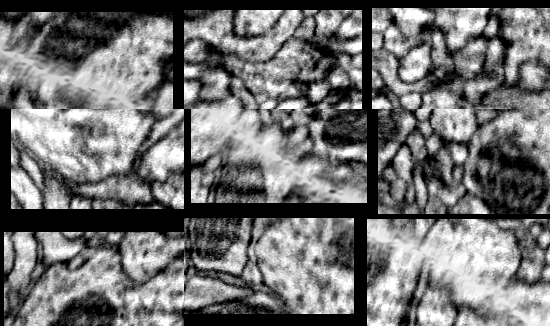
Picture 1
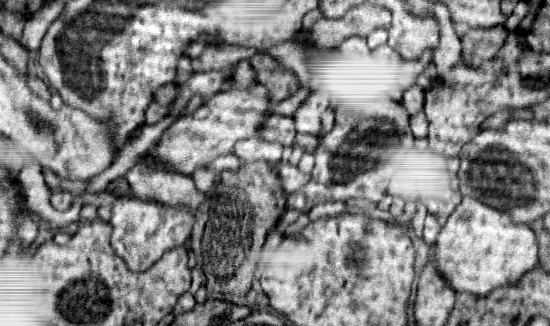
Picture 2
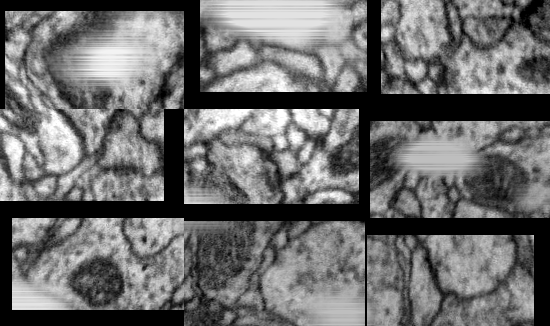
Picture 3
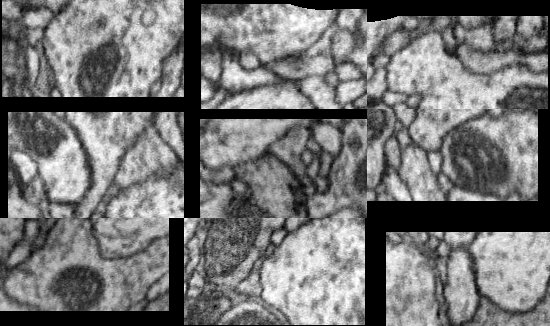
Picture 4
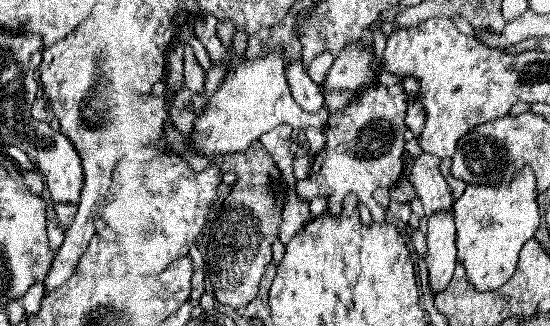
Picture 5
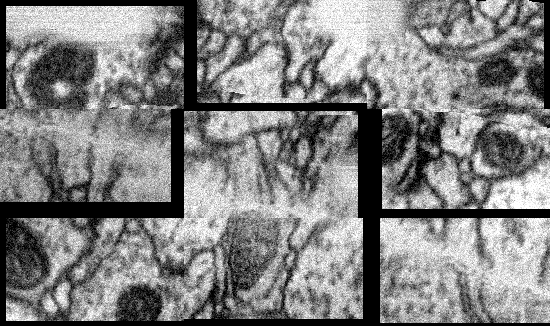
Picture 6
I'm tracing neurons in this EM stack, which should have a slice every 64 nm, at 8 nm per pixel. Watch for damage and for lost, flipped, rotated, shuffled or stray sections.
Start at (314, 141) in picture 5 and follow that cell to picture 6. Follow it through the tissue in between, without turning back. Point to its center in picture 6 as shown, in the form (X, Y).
(303, 151)

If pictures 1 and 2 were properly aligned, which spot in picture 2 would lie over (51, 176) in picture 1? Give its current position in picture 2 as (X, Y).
(34, 170)

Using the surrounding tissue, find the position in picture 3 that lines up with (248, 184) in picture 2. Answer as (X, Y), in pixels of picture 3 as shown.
(239, 171)

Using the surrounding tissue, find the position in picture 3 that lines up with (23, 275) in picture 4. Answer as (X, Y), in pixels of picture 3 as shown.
(50, 269)

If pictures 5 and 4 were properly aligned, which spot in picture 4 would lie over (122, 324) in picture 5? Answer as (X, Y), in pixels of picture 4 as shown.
(98, 287)

